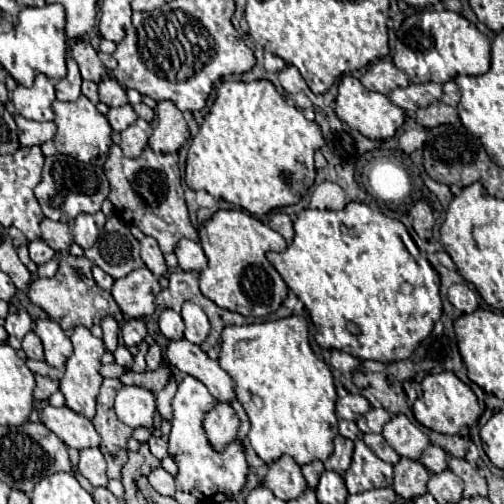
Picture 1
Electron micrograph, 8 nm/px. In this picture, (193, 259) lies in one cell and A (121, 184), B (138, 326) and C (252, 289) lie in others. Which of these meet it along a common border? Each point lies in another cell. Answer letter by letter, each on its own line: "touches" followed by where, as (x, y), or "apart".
A: touches (186, 238)
B: apart
C: touches (205, 255)

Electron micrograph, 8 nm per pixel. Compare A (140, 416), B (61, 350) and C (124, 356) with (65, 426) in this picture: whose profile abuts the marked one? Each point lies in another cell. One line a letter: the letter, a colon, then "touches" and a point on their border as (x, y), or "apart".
A: apart
B: apart
C: apart

